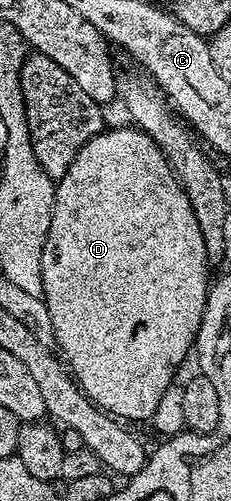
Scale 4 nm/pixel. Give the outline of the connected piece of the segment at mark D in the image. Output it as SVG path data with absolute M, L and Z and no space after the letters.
M137 126L114 127L104 129L96 137L92 137L76 153L72 165L68 165L68 173L57 180L54 188L54 212L52 225L48 229L48 237L42 254L42 294L48 305L48 314L52 317L54 342L66 367L83 394L103 409L107 414L119 420L144 419L150 421L156 413L156 405L164 391L175 382L174 374L178 366L190 355L195 346L195 339L200 329L201 315L204 313L208 284L211 282L211 264L206 258L204 249L204 233L200 233L200 225L196 221L196 213L192 213L192 205L168 165L164 153L156 140Z

